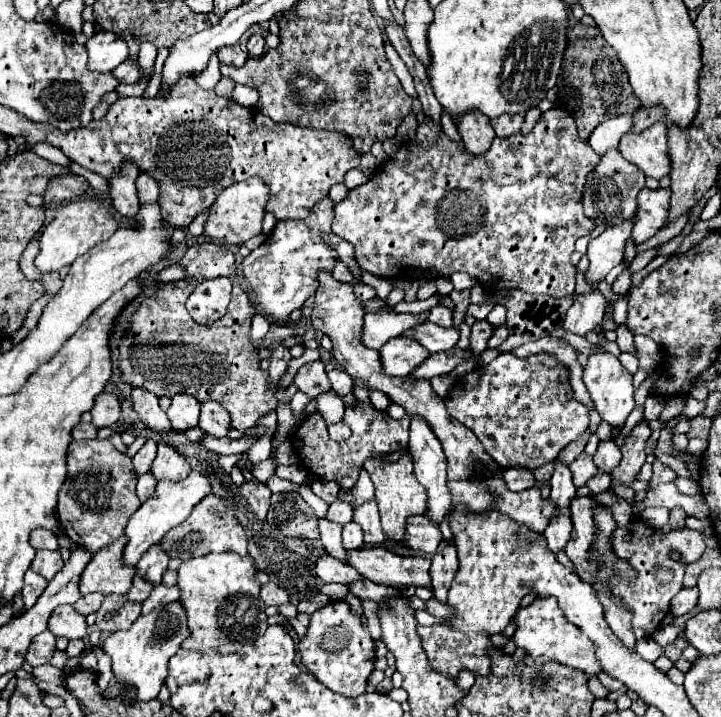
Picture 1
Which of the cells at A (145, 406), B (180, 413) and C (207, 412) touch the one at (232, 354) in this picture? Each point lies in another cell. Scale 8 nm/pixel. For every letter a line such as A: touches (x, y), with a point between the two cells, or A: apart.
A: touches (148, 390)
B: touches (187, 393)
C: touches (222, 407)

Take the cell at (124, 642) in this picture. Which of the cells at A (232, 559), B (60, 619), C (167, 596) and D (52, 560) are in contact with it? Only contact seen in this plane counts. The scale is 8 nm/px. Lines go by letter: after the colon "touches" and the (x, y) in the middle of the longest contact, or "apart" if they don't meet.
A: touches (186, 623)
B: apart
C: touches (158, 607)
D: apart

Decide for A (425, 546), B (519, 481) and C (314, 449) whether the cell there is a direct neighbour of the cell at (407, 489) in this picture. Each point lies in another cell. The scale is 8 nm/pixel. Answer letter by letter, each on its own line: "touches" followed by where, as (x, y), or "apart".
A: touches (406, 522)
B: apart
C: touches (370, 457)

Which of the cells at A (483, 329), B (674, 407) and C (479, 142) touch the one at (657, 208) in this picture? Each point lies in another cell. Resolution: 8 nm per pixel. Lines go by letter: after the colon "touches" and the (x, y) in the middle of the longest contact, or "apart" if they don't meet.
A: apart
B: apart
C: apart

